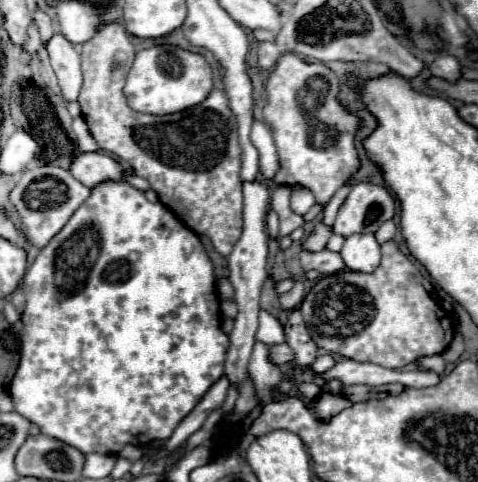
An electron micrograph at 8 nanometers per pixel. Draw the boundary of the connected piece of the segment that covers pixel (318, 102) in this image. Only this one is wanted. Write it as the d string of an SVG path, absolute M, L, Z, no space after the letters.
M284 54L266 80L268 104L264 106L264 120L272 126L280 160L274 182L280 186L304 186L320 204L326 204L360 166L354 148L358 116L342 110L336 100L338 88L340 80L332 70L324 64L306 64L296 54Z

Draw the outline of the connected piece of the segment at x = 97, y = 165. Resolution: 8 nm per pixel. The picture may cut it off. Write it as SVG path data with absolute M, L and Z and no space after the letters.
M78 152L70 164L70 174L92 188L104 180L120 180L122 166L108 154Z

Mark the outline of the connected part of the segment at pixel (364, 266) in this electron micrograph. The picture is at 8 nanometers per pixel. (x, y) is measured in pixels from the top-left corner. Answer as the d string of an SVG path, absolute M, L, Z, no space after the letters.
M352 234L346 238L340 256L348 270L368 274L380 264L380 246L374 234Z

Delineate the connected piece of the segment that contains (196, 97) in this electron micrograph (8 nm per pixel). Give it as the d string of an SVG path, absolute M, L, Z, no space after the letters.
M152 46L140 50L128 72L124 94L136 112L166 116L202 104L214 88L214 72L202 54L178 46Z

